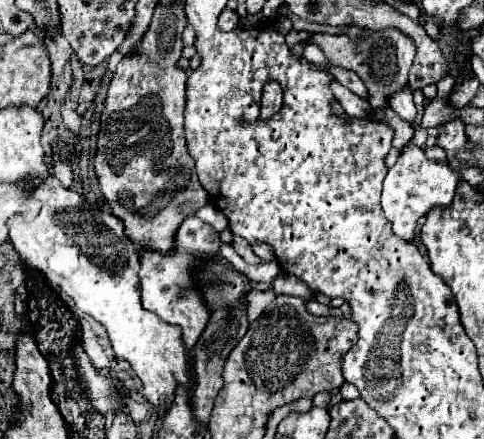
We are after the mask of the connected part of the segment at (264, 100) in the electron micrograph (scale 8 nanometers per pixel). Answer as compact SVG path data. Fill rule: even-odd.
M271 81L265 84L261 97L261 119L265 120L279 112L283 105L283 91L278 82Z

